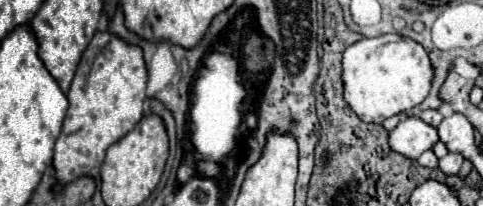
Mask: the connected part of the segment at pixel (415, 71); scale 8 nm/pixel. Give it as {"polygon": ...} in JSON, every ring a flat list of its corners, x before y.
{"polygon":[[401,34,361,38,345,48,341,66,343,98,363,122,381,124,385,118,421,104,427,98,433,80,433,68,425,48]]}

